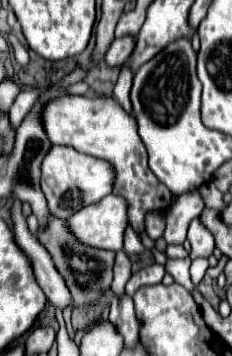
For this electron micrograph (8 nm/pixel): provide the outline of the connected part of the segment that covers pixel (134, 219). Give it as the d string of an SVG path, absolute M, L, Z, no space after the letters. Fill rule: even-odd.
M67 95L61 99L55 99L51 105L47 105L47 109L43 111L43 125L47 125L47 133L51 137L53 145L71 145L77 151L83 151L87 155L99 157L109 161L115 171L117 171L117 179L115 179L115 195L121 195L127 199L129 203L129 223L133 227L135 233L145 233L145 215L151 211L167 211L167 205L173 203L173 193L151 173L149 165L147 165L147 151L145 145L137 133L137 121L131 113L127 113L117 99L113 97L91 97L91 95Z

